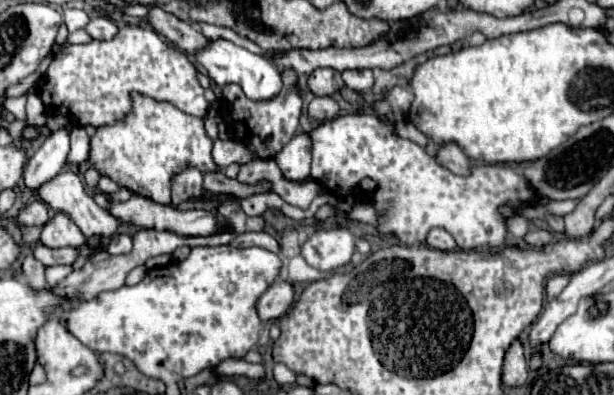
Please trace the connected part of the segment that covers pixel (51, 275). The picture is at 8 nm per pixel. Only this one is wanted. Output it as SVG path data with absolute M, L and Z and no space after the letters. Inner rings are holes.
M50 266L50 268L46 268L46 282L50 286L54 286L60 280L64 280L70 272L72 272L72 266Z

